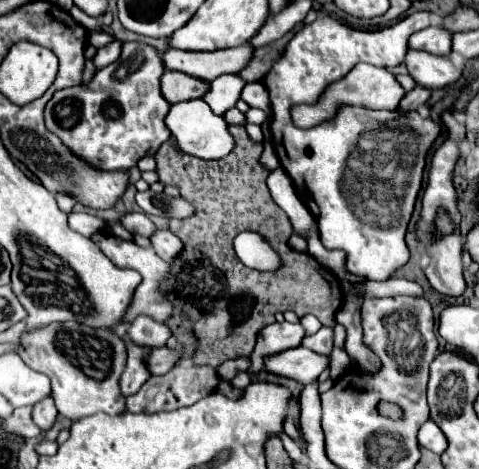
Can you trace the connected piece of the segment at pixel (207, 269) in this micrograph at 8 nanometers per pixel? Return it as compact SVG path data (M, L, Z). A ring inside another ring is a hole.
M232 125L230 129L232 129L232 135L236 139L236 147L228 157L224 157L220 161L206 161L206 159L198 159L194 155L184 155L184 151L180 151L176 147L176 141L172 137L166 143L162 143L160 149L156 151L156 163L158 163L156 171L160 175L160 181L164 185L178 185L182 191L182 197L186 197L188 201L192 201L196 205L194 217L182 219L182 221L178 221L178 219L170 221L170 231L176 233L184 241L186 249L170 265L170 275L166 279L164 289L176 289L176 291L168 293L168 299L172 299L174 305L182 305L184 315L188 317L196 337L200 339L200 347L194 355L194 363L210 365L210 367L220 367L228 359L250 355L254 345L256 345L256 333L262 327L274 323L274 313L278 313L278 311L282 311L282 313L288 309L300 311L300 313L296 313L298 317L312 313L320 319L322 325L334 327L336 325L336 311L338 311L340 303L344 301L342 287L336 289L326 279L326 275L322 275L328 271L324 271L316 263L316 259L312 259L312 255L298 253L298 251L288 247L286 239L294 231L292 231L288 215L284 215L284 211L272 201L270 191L266 187L268 171L258 161L262 155L262 143L252 141L248 137L244 125ZM250 227L254 227L258 233L264 233L264 237L272 243L272 247L282 257L284 265L278 271L262 273L262 271L254 271L254 269L244 267L240 263L240 259L236 263L236 253L232 251L232 241L238 233L242 233Z

